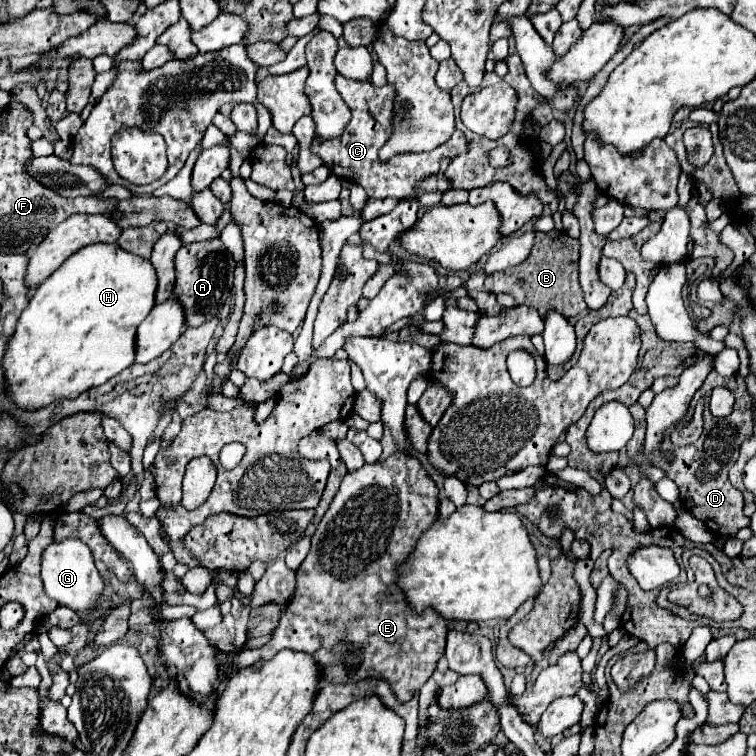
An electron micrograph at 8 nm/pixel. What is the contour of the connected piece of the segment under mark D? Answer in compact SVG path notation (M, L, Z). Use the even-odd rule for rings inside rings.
M712 371L702 389L706 387L706 391L710 391L716 385L724 385L730 387L730 391L736 395L736 403L734 403L734 411L728 417L714 417L708 409L704 411L704 433L702 437L686 447L674 447L670 443L670 435L664 437L662 447L666 451L674 453L672 461L664 461L660 467L666 471L668 479L672 479L678 489L680 489L680 497L684 507L700 521L704 521L708 525L708 529L714 535L734 535L738 533L742 527L750 525L750 519L744 515L744 499L742 499L742 491L738 491L730 479L728 479L728 469L736 463L738 459L738 451L740 445L752 437L752 401L750 395L746 391L746 383L742 375L732 375L730 379L718 375L716 371ZM704 469L704 477L698 477L698 471Z

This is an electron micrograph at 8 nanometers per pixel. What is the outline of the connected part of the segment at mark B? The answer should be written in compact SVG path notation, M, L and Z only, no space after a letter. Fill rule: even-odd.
M556 229L548 233L538 231L528 261L512 269L488 275L484 281L484 289L486 291L514 291L514 299L518 305L522 303L530 305L540 315L544 315L548 309L558 309L560 313L564 313L564 317L570 319L588 309L584 303L580 281L578 281L578 259L580 259L578 239L572 239L564 231L556 231ZM520 279L524 279L526 283L520 285L518 283Z

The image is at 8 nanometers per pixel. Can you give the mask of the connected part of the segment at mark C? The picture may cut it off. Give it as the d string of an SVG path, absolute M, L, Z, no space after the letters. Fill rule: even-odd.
M336 75L336 91L344 99L344 103L352 111L352 119L346 125L344 133L332 141L320 141L316 145L316 155L324 161L324 165L342 181L358 183L364 187L366 195L370 199L410 199L414 197L416 185L424 177L432 177L432 173L438 173L440 157L448 155L454 157L452 151L464 153L467 151L467 143L463 133L456 130L451 138L428 153L400 153L400 157L392 157L392 161L380 161L378 151L382 149L384 141L388 141L388 129L392 129L392 85L376 87L370 79L368 81L352 81L342 75Z

